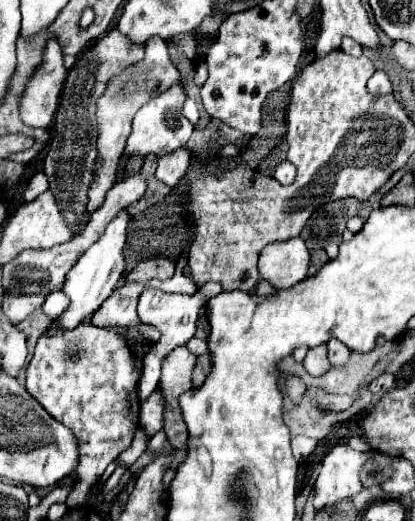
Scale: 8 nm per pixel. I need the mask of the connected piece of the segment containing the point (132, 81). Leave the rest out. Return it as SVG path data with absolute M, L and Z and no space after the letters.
M160 37L150 39L144 53L146 53L146 57L140 63L128 67L118 77L114 77L110 81L106 93L98 99L98 111L96 111L96 119L98 119L98 159L96 159L96 165L94 165L94 181L92 181L90 191L88 191L88 211L90 213L96 211L104 203L106 193L114 185L116 167L118 167L120 155L124 151L124 143L130 135L130 127L132 127L132 119L134 119L136 111L144 103L154 99L156 95L170 89L174 83L180 83L180 73L178 73L176 65L172 63L170 55L168 55L168 47L166 47L164 39L160 39Z

